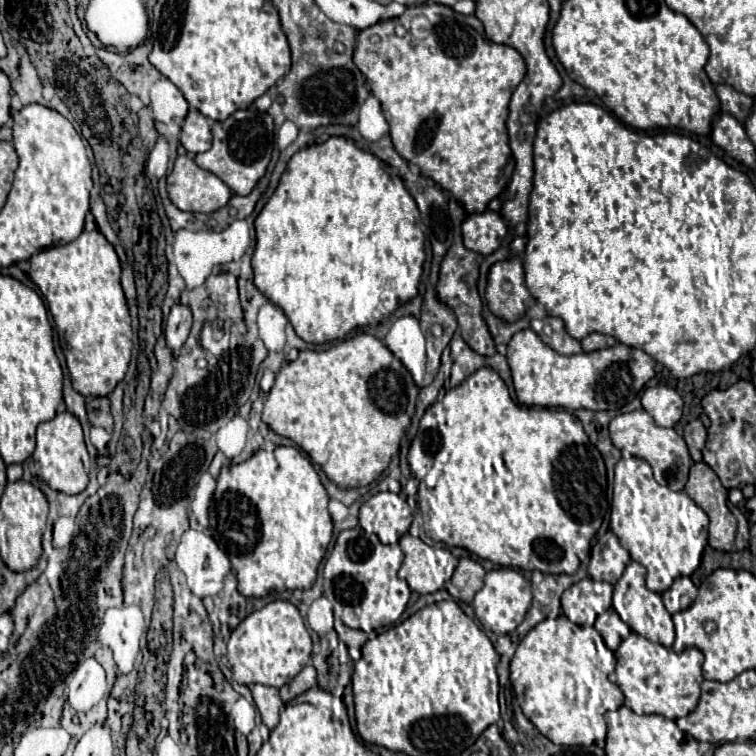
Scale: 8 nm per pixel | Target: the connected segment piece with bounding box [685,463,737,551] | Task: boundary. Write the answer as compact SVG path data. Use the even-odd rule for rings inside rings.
M707 463L691 465L685 493L709 517L709 545L717 551L733 551L737 521L727 509L727 489Z

